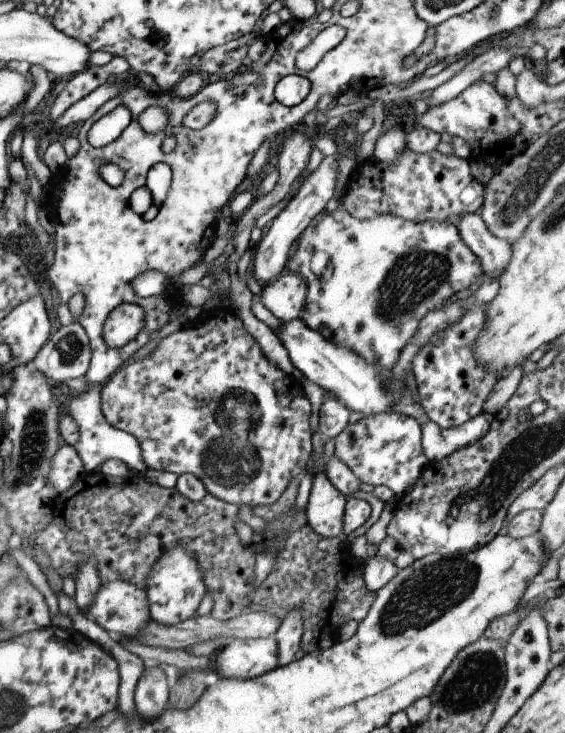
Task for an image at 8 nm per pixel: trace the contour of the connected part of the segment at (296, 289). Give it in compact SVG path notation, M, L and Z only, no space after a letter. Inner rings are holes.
M287 270L262 288L260 302L278 320L298 319L305 305L307 286L302 276Z

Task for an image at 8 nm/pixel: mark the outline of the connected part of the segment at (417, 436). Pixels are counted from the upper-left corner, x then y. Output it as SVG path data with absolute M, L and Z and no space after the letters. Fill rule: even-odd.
M382 412L346 426L336 436L334 455L346 464L362 483L384 484L400 498L416 486L420 474L429 464L422 450L421 426L410 416L397 412Z

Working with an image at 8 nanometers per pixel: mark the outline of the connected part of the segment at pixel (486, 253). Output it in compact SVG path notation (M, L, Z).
M478 213L462 216L457 228L460 238L480 260L482 272L487 277L500 280L502 272L506 270L512 258L511 244L506 240L502 241L491 230L488 230Z

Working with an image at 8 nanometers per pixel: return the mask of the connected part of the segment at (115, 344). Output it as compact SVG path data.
M122 303L114 308L105 320L102 332L104 342L108 348L120 350L130 340L136 340L140 336L140 332L144 330L146 319L144 308L138 304Z

